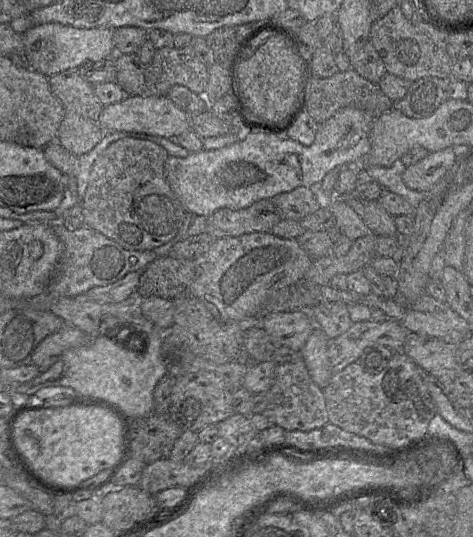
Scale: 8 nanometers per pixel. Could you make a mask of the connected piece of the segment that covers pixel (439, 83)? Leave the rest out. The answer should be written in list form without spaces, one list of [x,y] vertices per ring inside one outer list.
[[[423,77],[411,83],[406,95],[393,101],[393,109],[410,118],[425,118],[448,99],[449,78]]]

